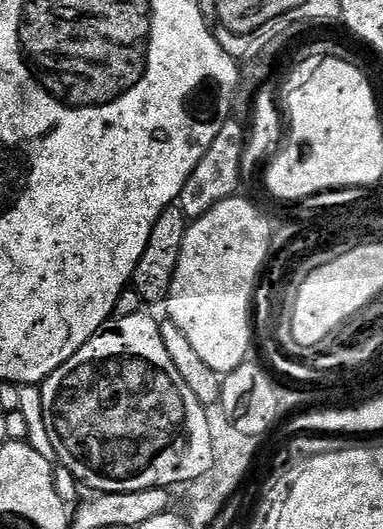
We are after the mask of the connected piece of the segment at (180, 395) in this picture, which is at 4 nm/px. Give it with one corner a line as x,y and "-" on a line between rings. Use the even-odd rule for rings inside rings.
140,311
133,315
115,317
102,331
95,334
53,375
49,375
41,386
43,392
43,425
47,428
47,437
51,440
50,452
59,456
59,461
76,477
79,481
84,481
89,488
95,489
96,494
100,493
132,493
133,491
145,491
153,487
171,489
175,485
183,485
186,481
195,481
206,478
211,468
215,466
217,460
217,446
211,439
209,431
209,413
205,406
199,402
197,395
189,391
189,386
185,384
185,379
181,379
181,371
173,367
173,359
169,359
169,351
165,351
165,339
160,322
154,321
147,314
147,311

